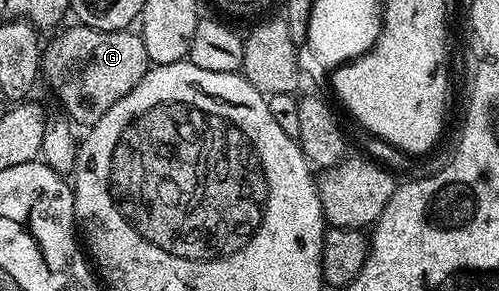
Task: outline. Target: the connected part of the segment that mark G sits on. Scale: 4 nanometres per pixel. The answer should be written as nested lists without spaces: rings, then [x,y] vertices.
[[[85,26],[73,27],[67,32],[59,31],[59,36],[45,45],[40,76],[50,83],[51,90],[66,107],[65,115],[75,125],[89,126],[100,122],[124,94],[131,92],[152,65],[137,31],[105,32]]]

